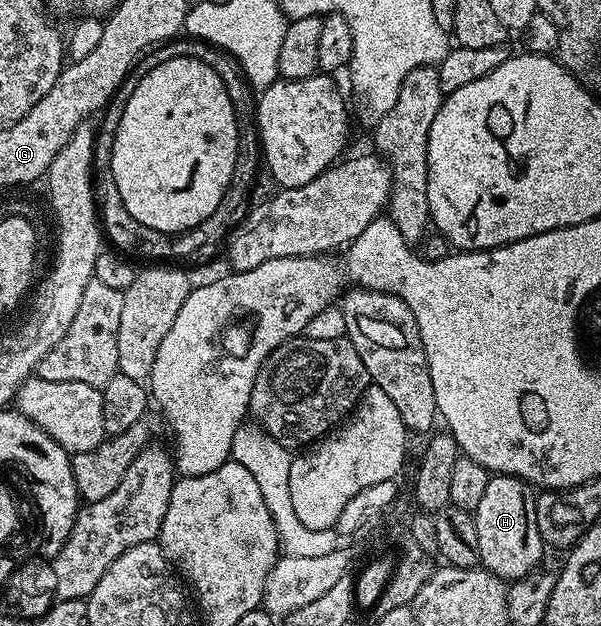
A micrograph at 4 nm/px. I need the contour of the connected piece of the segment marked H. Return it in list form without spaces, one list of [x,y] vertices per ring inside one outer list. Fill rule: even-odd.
[[[492,474],[489,485],[485,485],[481,505],[477,505],[473,512],[479,562],[484,571],[491,571],[504,581],[514,581],[542,564],[539,562],[543,559],[545,544],[537,529],[535,497],[531,484],[517,476]]]

